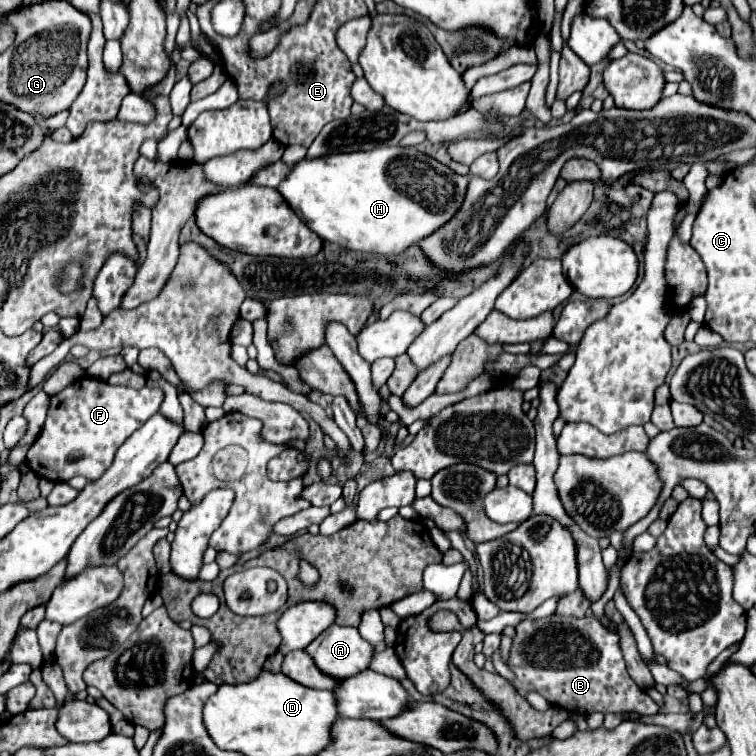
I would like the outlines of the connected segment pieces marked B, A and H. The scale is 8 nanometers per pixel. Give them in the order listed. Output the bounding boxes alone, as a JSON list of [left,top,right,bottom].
[[510,615,658,715],[306,625,374,677],[278,147,468,255]]

